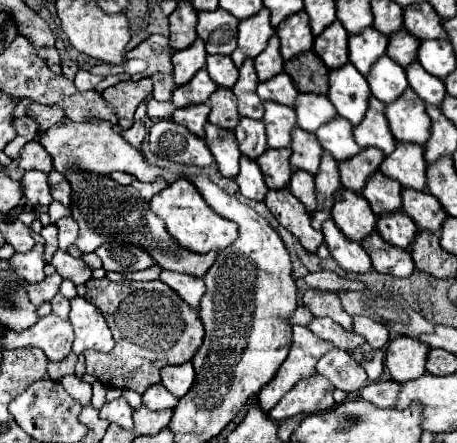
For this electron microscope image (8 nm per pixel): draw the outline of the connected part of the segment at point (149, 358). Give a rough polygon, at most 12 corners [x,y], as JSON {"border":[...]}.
{"border":[[89,280],[115,338],[87,374],[143,394],[191,362],[203,324],[159,280]]}

